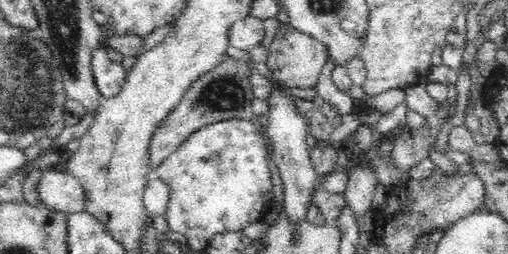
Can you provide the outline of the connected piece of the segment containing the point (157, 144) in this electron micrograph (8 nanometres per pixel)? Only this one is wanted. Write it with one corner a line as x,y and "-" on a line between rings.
229,56
217,68
203,74
189,88
189,92
181,100
181,104
173,110
173,114
167,118
162,128
155,134
152,143
154,169
175,150
178,150
187,141
187,138
205,126
224,121
251,121
254,118
253,102
257,100
255,85
253,85
255,72
258,72
257,66
253,66
247,58

